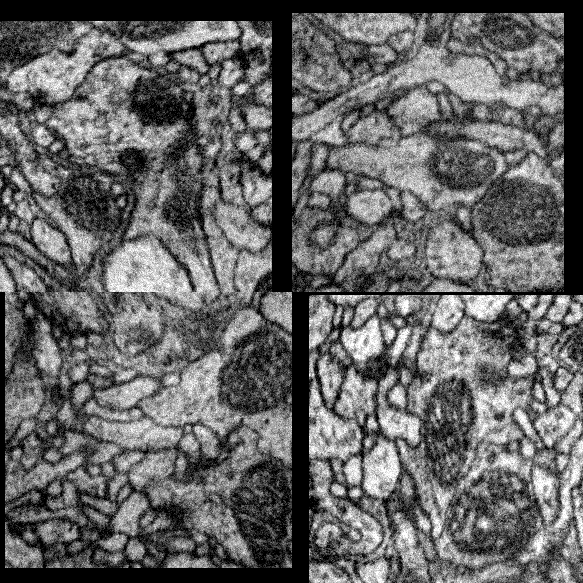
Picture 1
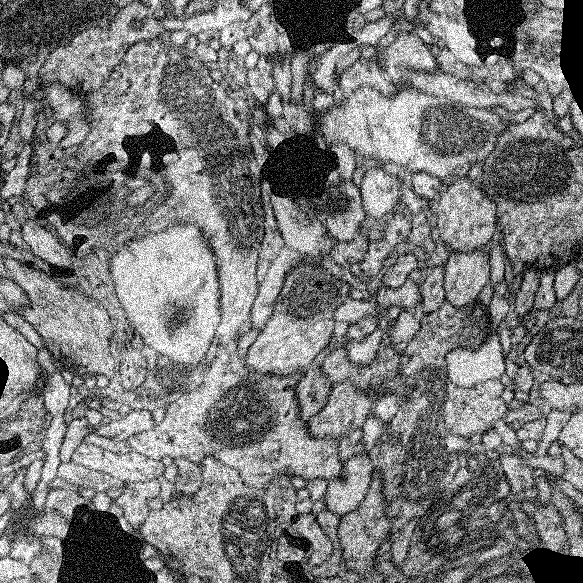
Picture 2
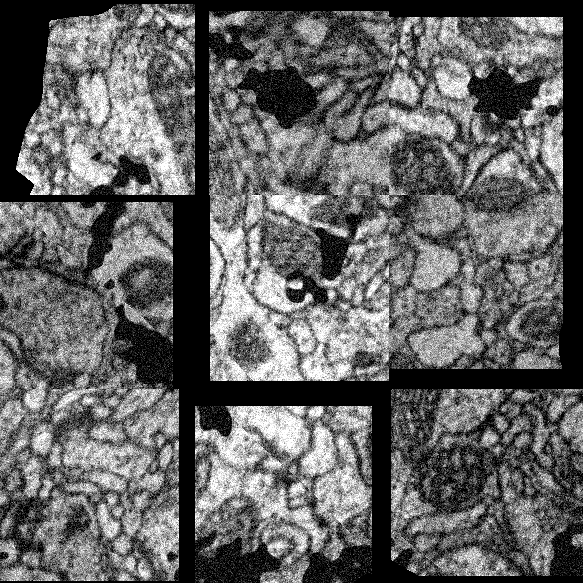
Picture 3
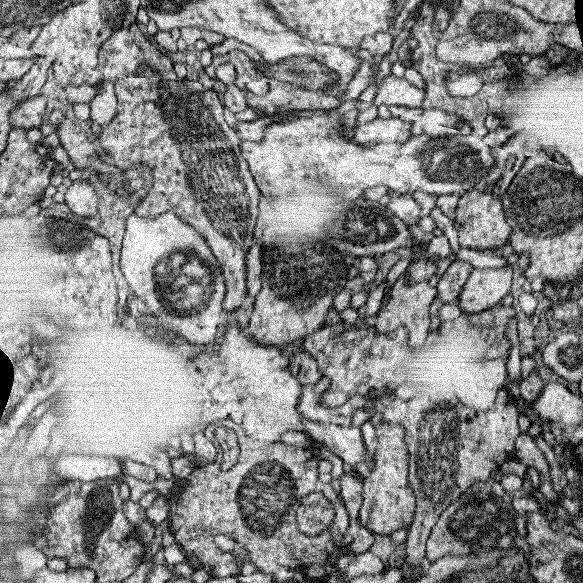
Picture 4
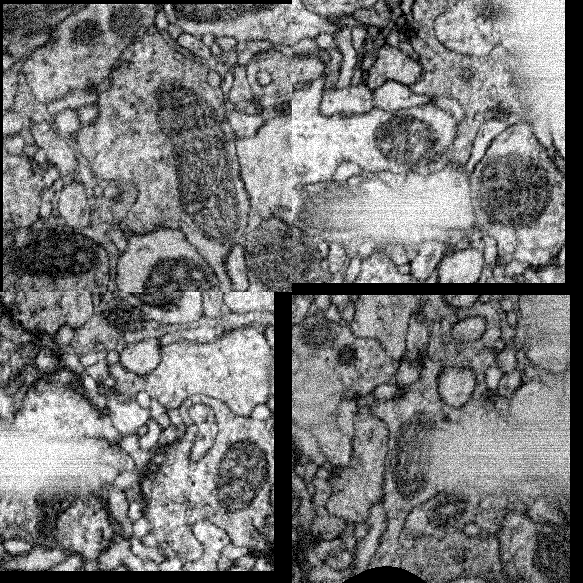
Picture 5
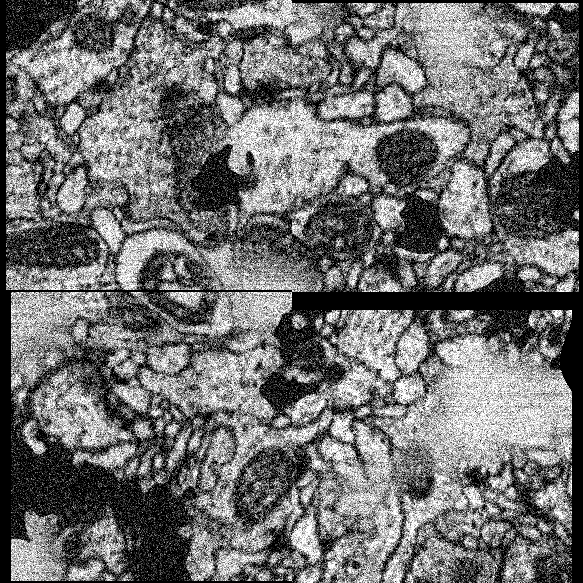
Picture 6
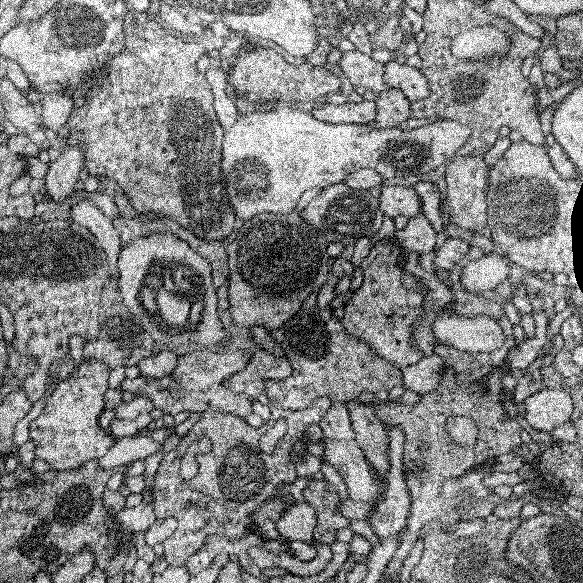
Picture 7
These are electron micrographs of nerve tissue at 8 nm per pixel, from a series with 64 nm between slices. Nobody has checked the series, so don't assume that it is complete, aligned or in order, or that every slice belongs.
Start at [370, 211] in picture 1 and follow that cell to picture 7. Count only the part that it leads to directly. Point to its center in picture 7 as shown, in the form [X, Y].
[397, 200]

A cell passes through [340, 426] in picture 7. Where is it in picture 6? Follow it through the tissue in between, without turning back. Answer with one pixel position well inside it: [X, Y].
[341, 430]

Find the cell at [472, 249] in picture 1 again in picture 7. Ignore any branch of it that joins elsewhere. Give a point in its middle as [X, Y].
[467, 178]

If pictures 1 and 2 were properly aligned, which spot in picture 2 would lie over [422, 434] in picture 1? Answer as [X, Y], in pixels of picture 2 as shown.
[404, 447]

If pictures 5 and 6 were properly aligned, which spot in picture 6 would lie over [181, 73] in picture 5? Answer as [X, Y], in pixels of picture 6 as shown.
[179, 63]

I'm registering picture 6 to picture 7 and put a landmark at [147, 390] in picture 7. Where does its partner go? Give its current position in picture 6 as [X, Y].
[162, 378]

